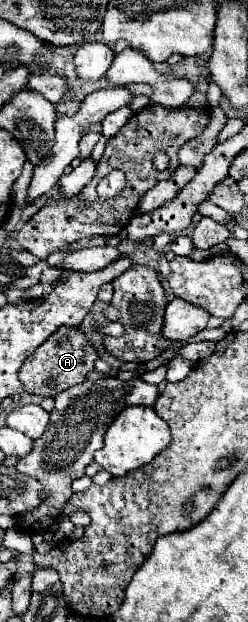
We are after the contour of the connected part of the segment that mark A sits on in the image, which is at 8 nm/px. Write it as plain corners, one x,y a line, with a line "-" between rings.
63,325
53,335
49,335
49,339
43,345
39,345
39,349
31,357
25,359
25,363
19,369
19,379
27,393
55,397
59,391
85,381
87,373
95,371
97,357
97,349
91,345
81,327

